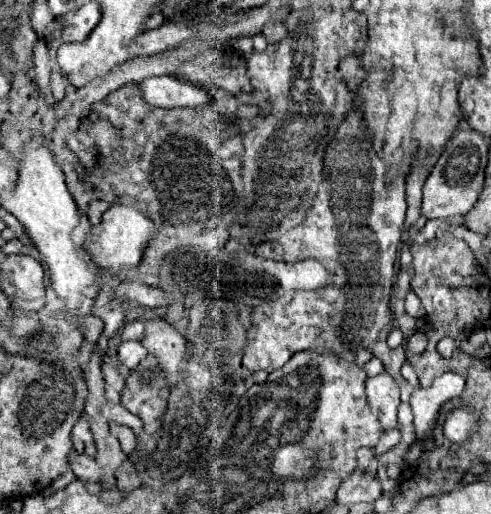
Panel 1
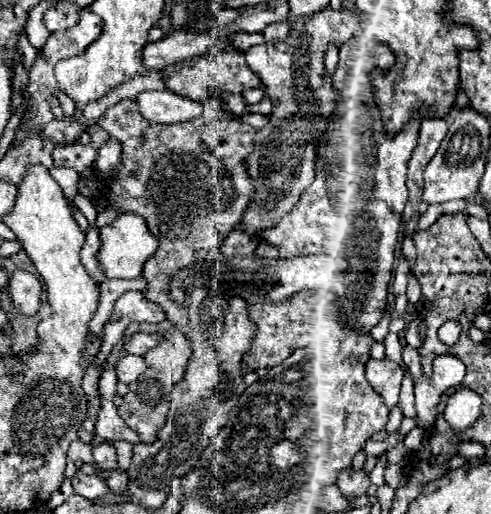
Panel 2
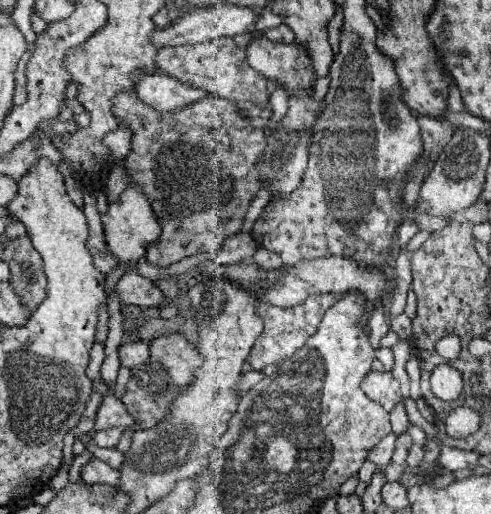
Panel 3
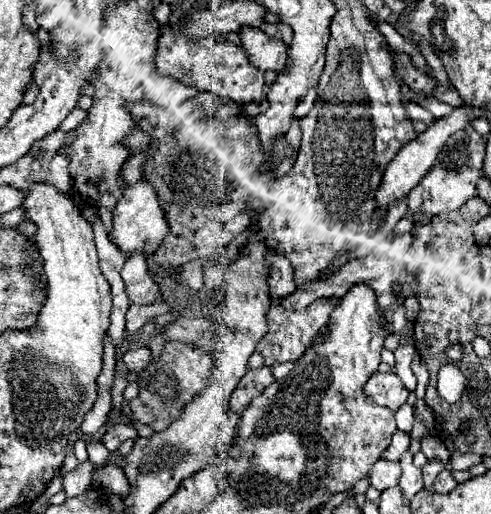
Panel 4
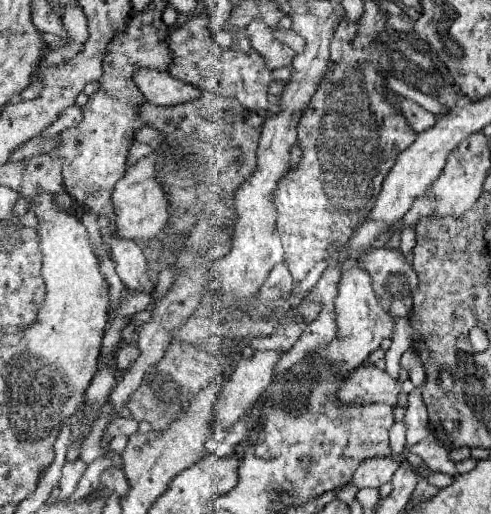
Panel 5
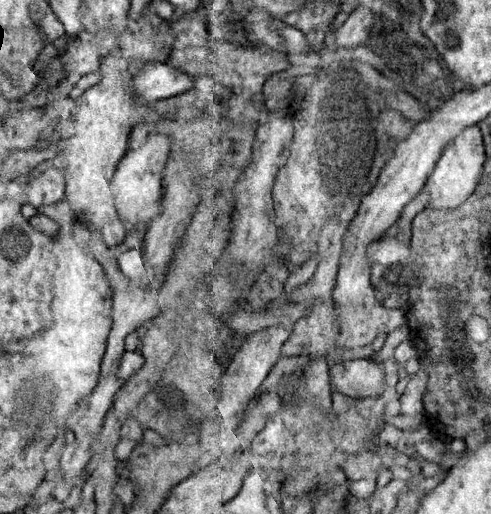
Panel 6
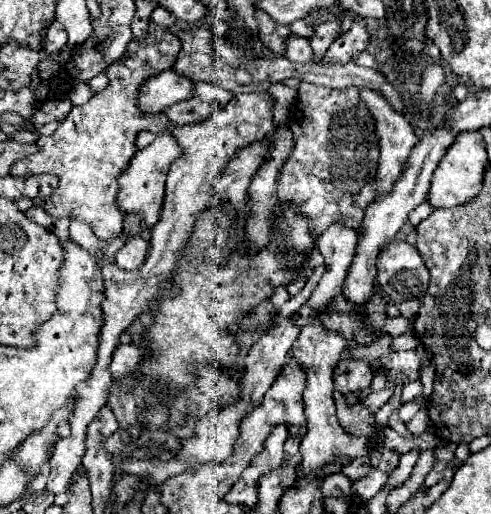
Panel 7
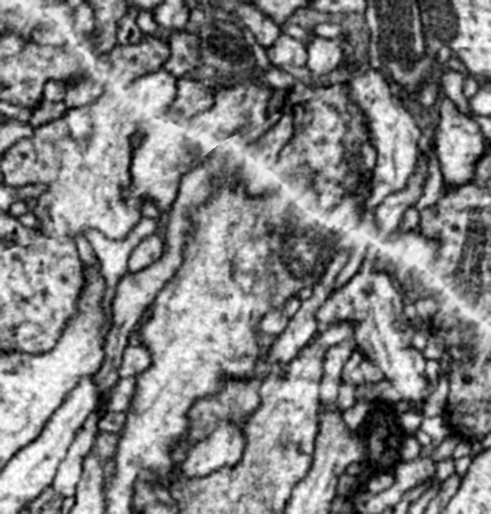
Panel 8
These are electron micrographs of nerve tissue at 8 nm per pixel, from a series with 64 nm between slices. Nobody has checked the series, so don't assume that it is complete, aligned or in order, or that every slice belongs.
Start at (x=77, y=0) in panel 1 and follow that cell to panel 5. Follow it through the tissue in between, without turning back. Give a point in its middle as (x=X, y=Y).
(x=46, y=15)

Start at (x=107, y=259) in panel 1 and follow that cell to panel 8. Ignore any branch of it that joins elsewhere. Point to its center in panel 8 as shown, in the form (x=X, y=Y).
(x=162, y=155)

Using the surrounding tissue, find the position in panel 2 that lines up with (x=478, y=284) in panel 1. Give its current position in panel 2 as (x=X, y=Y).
(x=480, y=269)

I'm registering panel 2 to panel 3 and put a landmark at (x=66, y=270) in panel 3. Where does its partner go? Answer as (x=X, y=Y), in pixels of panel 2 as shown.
(x=64, y=285)

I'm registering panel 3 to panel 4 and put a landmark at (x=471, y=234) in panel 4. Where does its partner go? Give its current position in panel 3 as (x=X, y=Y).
(x=476, y=237)

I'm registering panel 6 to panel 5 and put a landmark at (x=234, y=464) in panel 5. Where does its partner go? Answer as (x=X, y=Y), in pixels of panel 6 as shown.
(x=238, y=471)

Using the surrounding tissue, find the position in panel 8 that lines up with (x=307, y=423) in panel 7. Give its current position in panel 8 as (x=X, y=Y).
(x=318, y=424)

